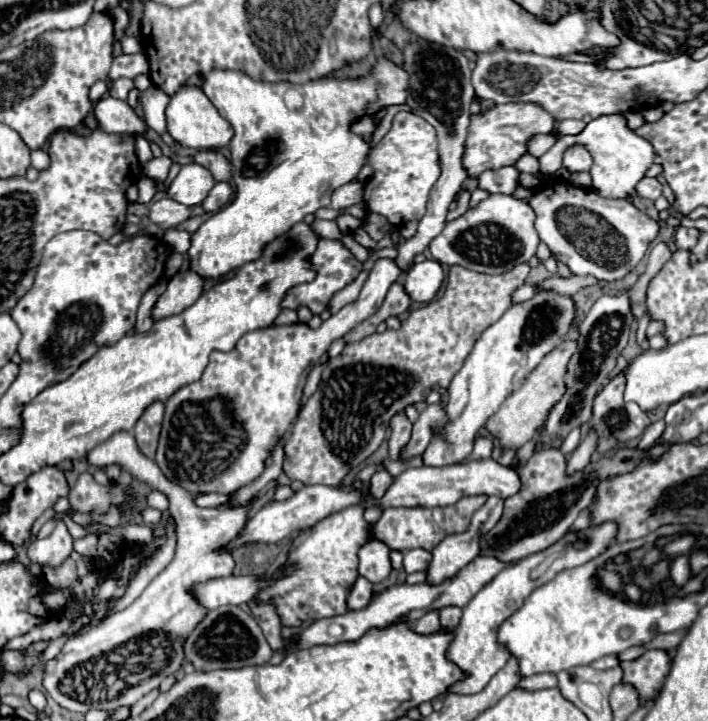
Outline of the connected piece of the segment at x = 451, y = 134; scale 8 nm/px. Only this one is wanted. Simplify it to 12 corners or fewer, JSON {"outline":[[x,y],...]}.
{"outline":[[406,45],[408,107],[436,129],[442,173],[418,233],[398,249],[408,269],[446,223],[462,165],[472,69],[464,53]]}

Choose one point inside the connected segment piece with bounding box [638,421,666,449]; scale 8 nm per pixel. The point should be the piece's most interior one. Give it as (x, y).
(654, 432)

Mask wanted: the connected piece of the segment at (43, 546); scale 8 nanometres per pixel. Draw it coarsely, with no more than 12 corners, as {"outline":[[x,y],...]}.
{"outline":[[62,519],[46,539],[28,545],[28,559],[60,567],[74,551]]}

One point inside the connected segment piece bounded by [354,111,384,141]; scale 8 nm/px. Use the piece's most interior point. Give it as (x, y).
(365, 127)

